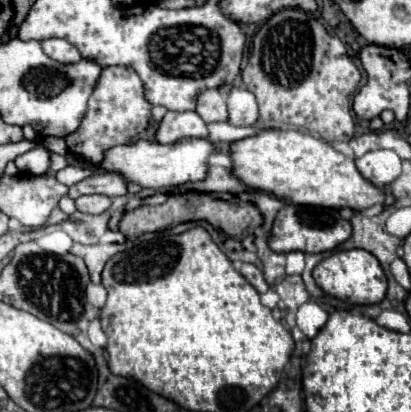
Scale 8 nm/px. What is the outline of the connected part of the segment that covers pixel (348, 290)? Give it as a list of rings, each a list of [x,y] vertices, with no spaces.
[[[338,250],[332,252],[328,258],[324,258],[316,268],[314,268],[314,280],[316,284],[326,292],[332,294],[344,302],[352,304],[378,304],[386,296],[388,288],[388,278],[376,260],[366,250]]]

